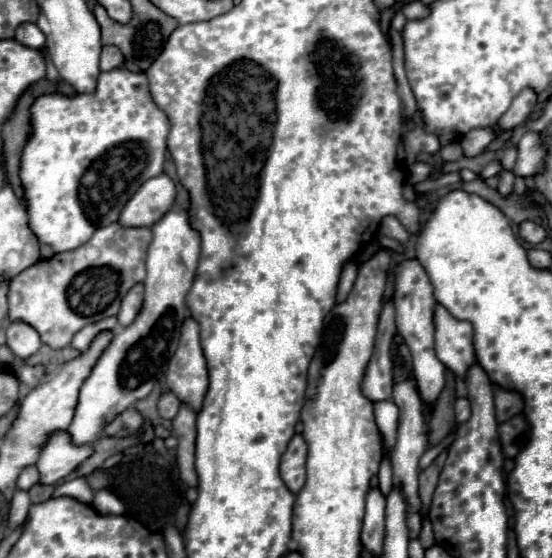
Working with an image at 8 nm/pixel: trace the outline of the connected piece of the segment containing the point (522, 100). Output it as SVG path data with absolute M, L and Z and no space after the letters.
M530 87L522 89L522 91L514 97L510 109L508 109L508 111L502 115L502 119L498 121L498 127L500 127L502 131L506 131L506 129L514 129L516 125L524 123L526 117L532 113L532 107L534 107L534 105L536 105L536 91L530 89Z

